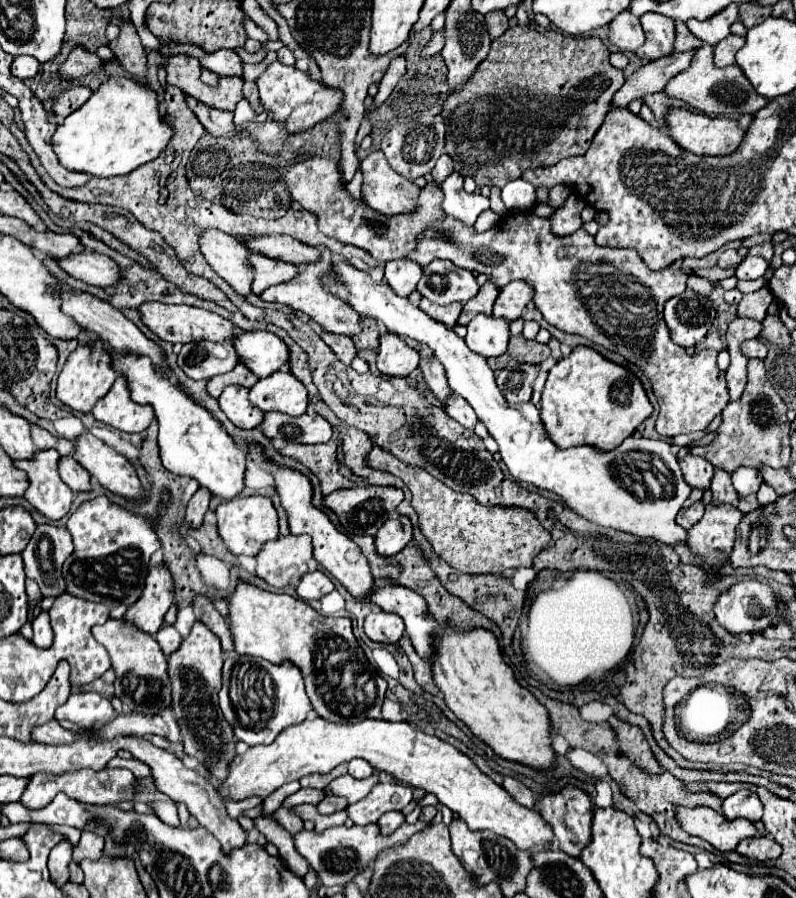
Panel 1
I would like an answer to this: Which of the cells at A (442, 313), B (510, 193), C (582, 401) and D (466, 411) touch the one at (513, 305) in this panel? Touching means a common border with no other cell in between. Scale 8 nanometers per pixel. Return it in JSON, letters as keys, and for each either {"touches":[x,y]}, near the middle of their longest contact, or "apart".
{"A":"apart","B":"apart","C":"apart","D":"apart"}

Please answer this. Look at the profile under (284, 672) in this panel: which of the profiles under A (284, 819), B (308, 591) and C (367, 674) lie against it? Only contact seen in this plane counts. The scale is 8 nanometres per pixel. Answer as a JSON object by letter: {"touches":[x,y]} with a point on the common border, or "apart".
{"A":"apart","B":"apart","C":{"touches":[281,662]}}

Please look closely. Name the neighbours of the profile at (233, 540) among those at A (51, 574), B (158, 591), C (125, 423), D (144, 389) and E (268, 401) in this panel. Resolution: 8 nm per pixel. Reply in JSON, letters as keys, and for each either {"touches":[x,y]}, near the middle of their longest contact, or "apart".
{"A":"apart","B":"apart","C":"apart","D":{"touches":[230,498]},"E":"apart"}

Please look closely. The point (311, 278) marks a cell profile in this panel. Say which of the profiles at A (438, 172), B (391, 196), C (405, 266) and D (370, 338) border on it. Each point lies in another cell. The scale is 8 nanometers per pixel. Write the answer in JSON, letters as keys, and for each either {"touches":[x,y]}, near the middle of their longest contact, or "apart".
{"A":"apart","B":"apart","C":"apart","D":{"touches":[360,327]}}

